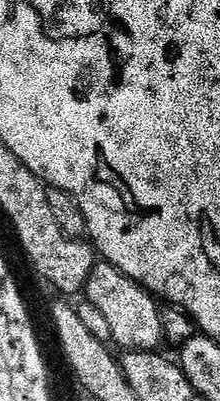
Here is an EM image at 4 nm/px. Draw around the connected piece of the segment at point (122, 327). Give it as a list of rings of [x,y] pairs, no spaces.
[[[104,260],[98,261],[87,280],[83,294],[87,301],[95,304],[95,308],[99,308],[99,313],[107,319],[113,342],[121,345],[122,351],[152,350],[157,352],[162,349],[162,307],[158,299],[148,290],[144,290],[138,282],[131,280],[123,272],[119,272],[119,268],[115,268]]]

